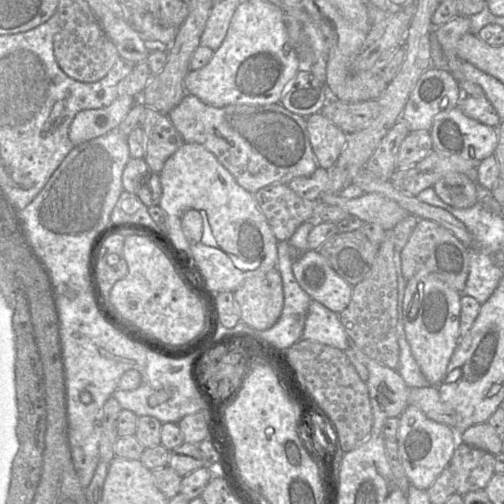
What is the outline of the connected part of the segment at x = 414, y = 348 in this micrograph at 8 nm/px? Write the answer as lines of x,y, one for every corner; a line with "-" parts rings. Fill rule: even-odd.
418,273
407,281
402,302
404,332
412,356
431,386
443,380
460,341
461,296
436,274

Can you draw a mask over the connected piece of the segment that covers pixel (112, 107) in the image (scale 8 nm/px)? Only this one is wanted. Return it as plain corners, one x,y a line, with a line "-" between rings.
121,96
107,107
78,112
69,128
70,142
77,146
116,129
136,102
136,98
141,96

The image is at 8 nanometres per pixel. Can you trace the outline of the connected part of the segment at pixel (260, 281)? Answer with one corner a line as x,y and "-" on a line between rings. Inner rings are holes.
277,268
246,279
233,293
240,307
240,320
247,326
264,331
278,321
284,294

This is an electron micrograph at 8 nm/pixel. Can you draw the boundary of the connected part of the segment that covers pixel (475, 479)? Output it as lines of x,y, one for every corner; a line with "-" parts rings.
459,441
448,465
448,469
453,477
453,486
456,493
463,496
468,492
484,490
491,477
495,474
494,465
494,455

